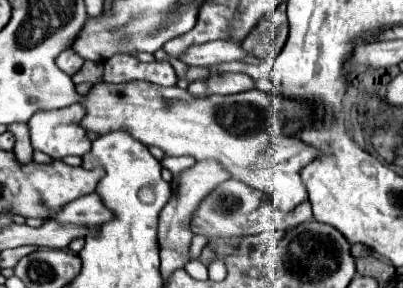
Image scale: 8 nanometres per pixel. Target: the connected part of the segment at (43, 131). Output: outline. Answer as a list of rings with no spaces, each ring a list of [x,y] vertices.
[[[76,103],[54,111],[36,111],[28,125],[32,147],[50,155],[52,159],[62,159],[66,155],[86,155],[92,141],[86,129],[80,125],[86,109]]]

